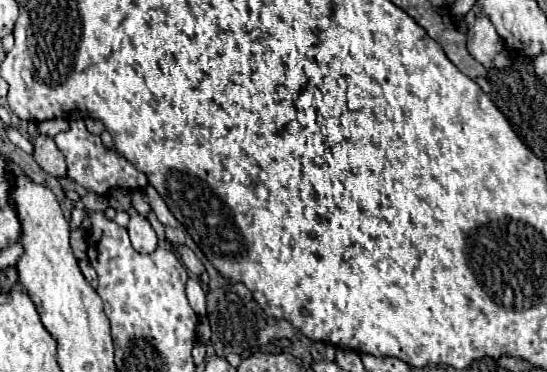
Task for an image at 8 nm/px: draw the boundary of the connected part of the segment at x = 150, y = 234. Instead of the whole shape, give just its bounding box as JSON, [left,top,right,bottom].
[127,206,157,254]

